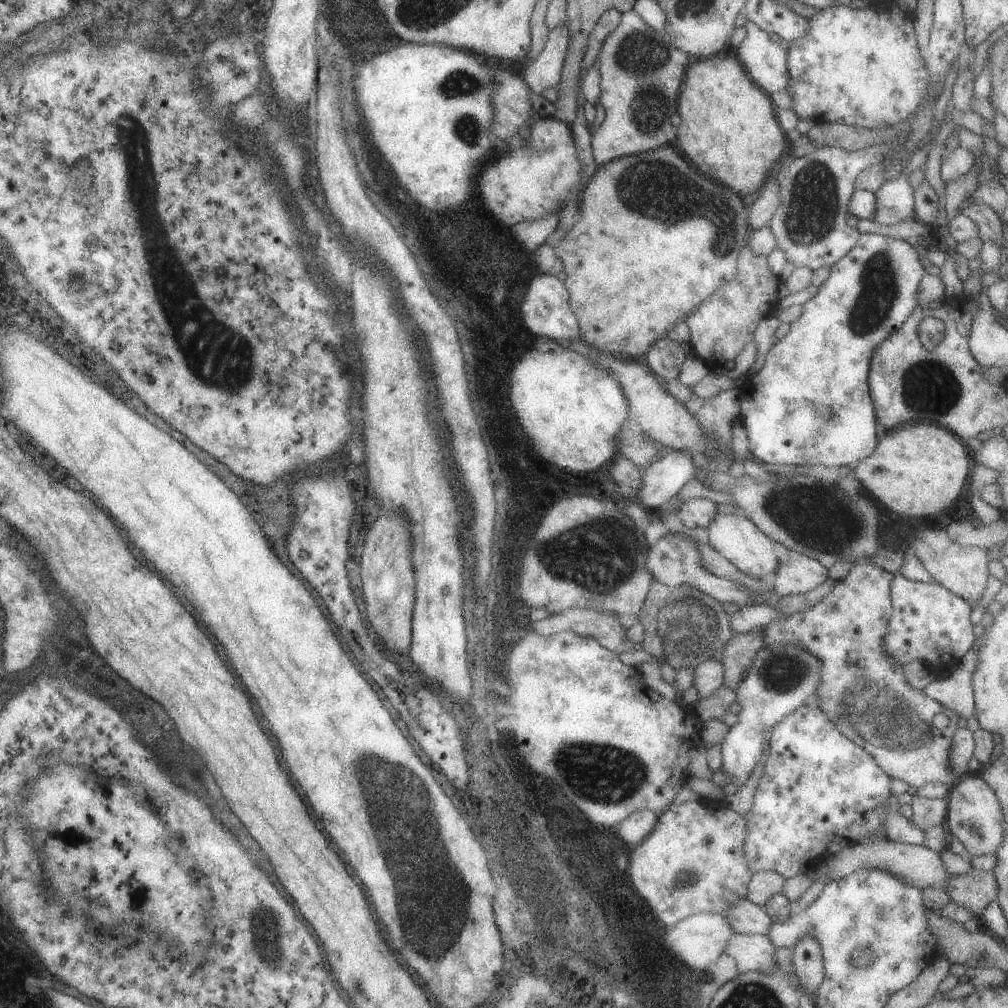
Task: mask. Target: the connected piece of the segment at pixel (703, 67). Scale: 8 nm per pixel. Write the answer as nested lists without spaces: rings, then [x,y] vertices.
[[[714,56],[712,58],[692,59],[684,74],[677,98],[677,114],[682,118],[673,145],[680,150],[708,176],[728,184],[740,194],[752,194],[764,186],[770,168],[787,150],[785,131],[777,120],[777,109],[770,95],[758,86],[736,56]]]

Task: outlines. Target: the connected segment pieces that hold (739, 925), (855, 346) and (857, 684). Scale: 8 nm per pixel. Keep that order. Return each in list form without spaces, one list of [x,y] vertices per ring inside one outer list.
[[[742,898],[736,904],[730,904],[728,908],[724,908],[724,914],[735,932],[762,934],[768,937],[772,920],[764,912],[762,905],[754,904],[748,898]]]
[[[862,233],[856,246],[847,252],[836,264],[830,267],[830,274],[823,284],[817,288],[816,295],[802,305],[802,314],[790,322],[790,330],[784,338],[776,340],[774,346],[768,350],[763,365],[754,369],[746,382],[743,391],[738,392],[740,398],[740,420],[744,424],[744,430],[748,434],[749,456],[762,464],[800,464],[810,466],[847,466],[854,470],[855,466],[867,456],[870,456],[876,448],[878,436],[876,436],[876,413],[871,399],[870,388],[866,379],[870,372],[870,358],[874,350],[888,340],[902,324],[910,318],[918,305],[916,292],[925,275],[925,268],[921,264],[920,255],[913,246],[913,241],[900,240],[878,233]]]
[[[858,562],[849,571],[841,573],[834,588],[826,596],[821,597],[818,604],[802,612],[782,616],[778,610],[774,610],[774,604],[752,604],[740,607],[740,610],[736,610],[728,620],[736,633],[760,630],[762,646],[794,642],[800,644],[806,652],[814,654],[820,660],[821,670],[820,682],[813,697],[818,703],[818,708],[824,714],[828,714],[828,718],[834,722],[840,734],[844,734],[848,740],[862,746],[871,754],[874,762],[890,778],[903,780],[917,789],[928,782],[940,782],[950,789],[961,780],[954,774],[954,768],[950,764],[950,746],[959,716],[954,714],[951,708],[946,708],[944,704],[926,696],[923,690],[909,686],[909,682],[904,678],[904,666],[894,664],[890,654],[882,650],[882,638],[888,634],[892,616],[892,578],[893,572],[882,570],[874,564]]]

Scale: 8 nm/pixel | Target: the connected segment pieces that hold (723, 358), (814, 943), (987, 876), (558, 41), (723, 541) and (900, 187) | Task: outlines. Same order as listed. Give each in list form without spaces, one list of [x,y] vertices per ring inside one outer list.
[[[746,243],[739,252],[734,278],[721,284],[716,292],[684,318],[683,322],[690,329],[687,350],[702,358],[710,370],[716,370],[728,360],[734,360],[744,346],[753,340],[760,321],[772,315],[777,307],[780,282],[780,276],[774,275],[768,268],[768,257],[754,256]]]
[[[806,932],[796,942],[796,946],[791,946],[791,948],[794,973],[799,977],[799,983],[804,986],[804,990],[814,999],[816,990],[824,980],[820,944],[812,932]]]
[[[971,866],[970,872],[951,875],[944,892],[950,902],[968,908],[972,916],[979,917],[984,908],[996,900],[998,887],[992,871]]]
[[[563,23],[549,31],[544,49],[531,58],[522,78],[534,94],[542,94],[552,86],[556,87],[562,78],[560,72],[569,44],[568,26]]]
[[[742,512],[739,514],[718,514],[712,524],[708,526],[708,544],[718,554],[721,554],[726,560],[729,560],[744,576],[764,579],[770,572],[776,573],[776,568],[786,562],[788,549],[774,542],[769,536],[766,536],[752,520],[748,520]]]
[[[906,168],[898,174],[898,178],[885,182],[875,193],[874,222],[888,225],[914,219],[913,188],[908,182]]]

